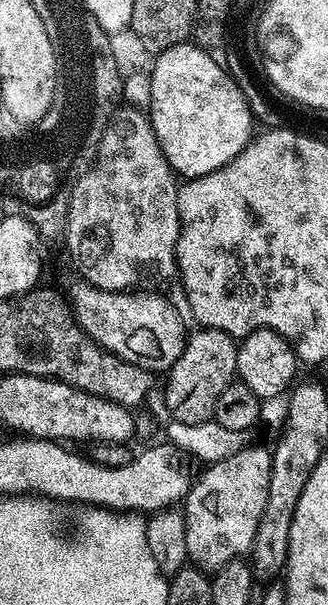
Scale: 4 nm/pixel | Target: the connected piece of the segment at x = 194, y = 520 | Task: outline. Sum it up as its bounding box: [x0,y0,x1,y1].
[183,444,272,573]

